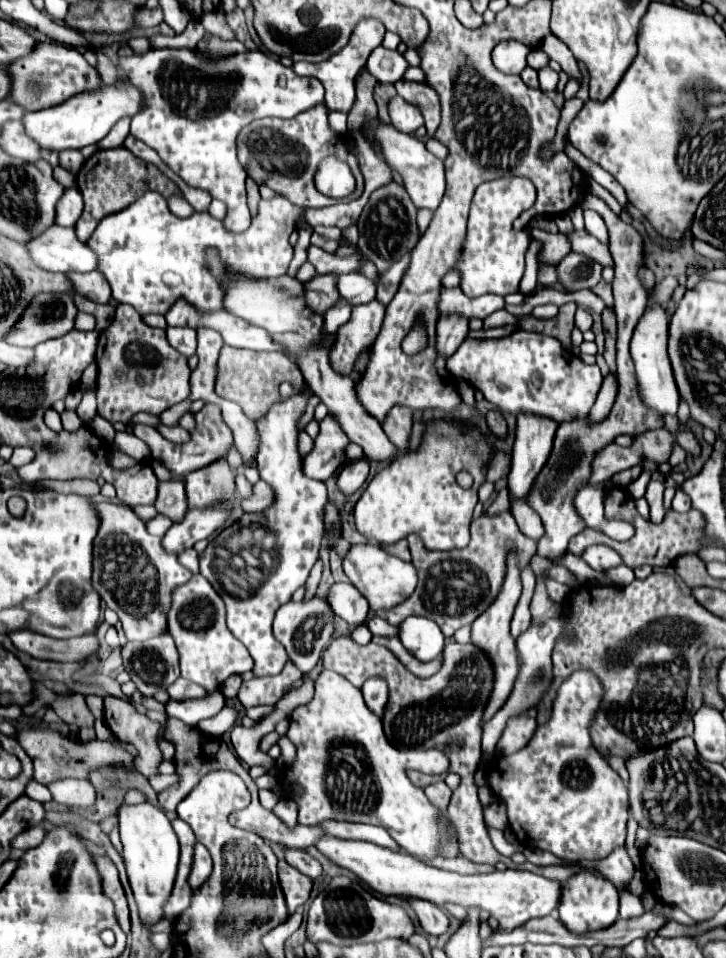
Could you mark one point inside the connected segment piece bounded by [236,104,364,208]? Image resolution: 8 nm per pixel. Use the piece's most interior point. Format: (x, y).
(282, 154)

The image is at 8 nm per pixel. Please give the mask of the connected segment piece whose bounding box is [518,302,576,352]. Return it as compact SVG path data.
M564 304L558 310L558 316L550 318L550 320L538 320L534 316L524 316L518 326L524 330L532 330L532 332L542 332L548 336L554 336L562 342L564 350L572 352L572 344L570 344L570 332L574 328L574 312L576 312L576 304Z

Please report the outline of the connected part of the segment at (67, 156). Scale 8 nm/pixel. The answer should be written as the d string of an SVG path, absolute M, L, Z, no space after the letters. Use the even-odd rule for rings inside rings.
M64 150L64 152L60 152L58 158L60 158L60 166L70 170L72 174L76 174L84 162L82 152L78 152L78 150Z

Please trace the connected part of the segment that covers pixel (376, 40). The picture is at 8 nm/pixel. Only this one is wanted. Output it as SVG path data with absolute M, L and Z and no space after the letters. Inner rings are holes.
M362 20L354 32L350 42L344 46L344 50L332 54L332 58L320 62L320 64L310 64L310 62L296 62L292 68L296 74L300 76L314 76L322 82L324 90L326 90L326 106L330 110L338 110L338 112L350 112L354 100L356 100L356 74L364 68L370 52L382 44L386 28L378 22L378 20Z

